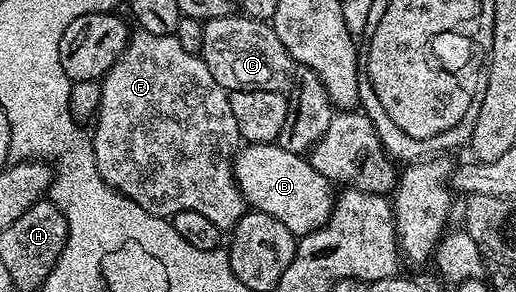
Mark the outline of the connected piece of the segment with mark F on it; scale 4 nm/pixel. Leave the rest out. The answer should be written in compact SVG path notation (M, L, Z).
M138 29L117 63L100 79L100 86L97 127L91 130L91 137L95 164L105 183L157 218L172 219L184 210L199 212L221 231L232 231L247 213L245 197L233 175L234 159L243 139L231 113L229 91L215 84L215 76L211 76L211 68L203 59L187 52L176 34L155 36Z

